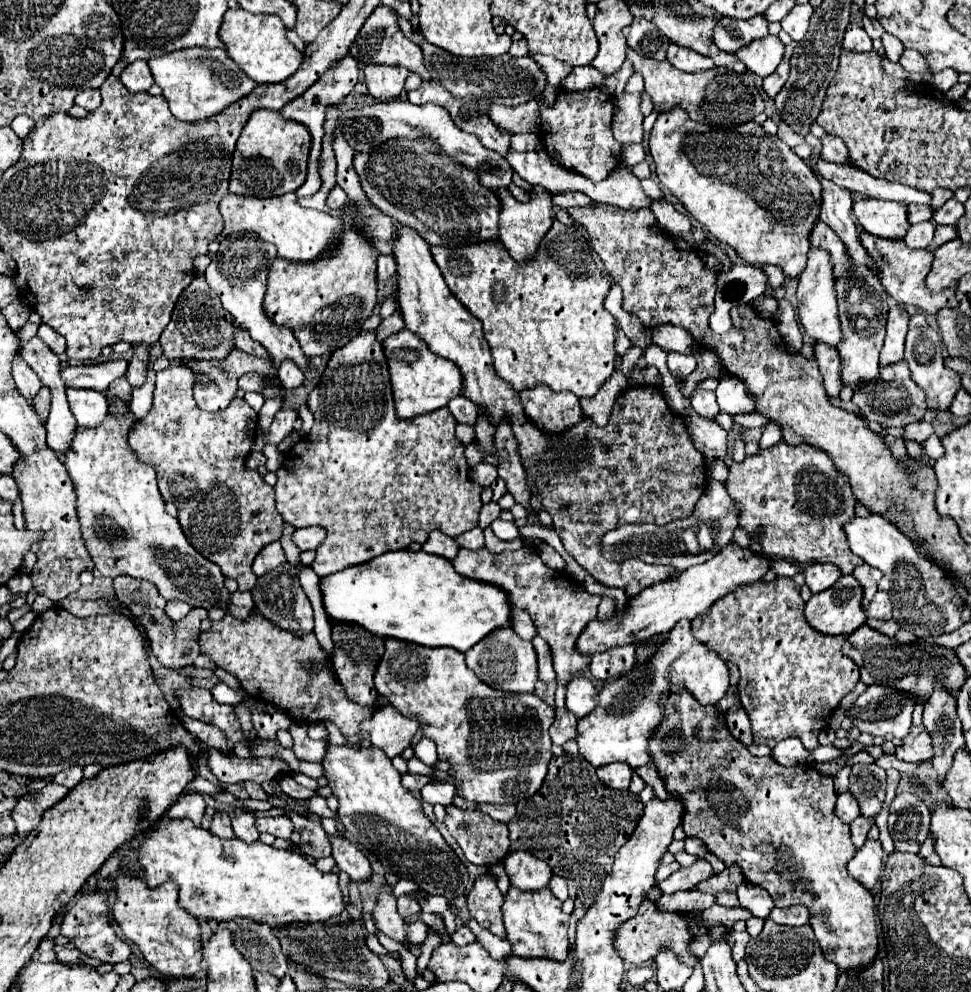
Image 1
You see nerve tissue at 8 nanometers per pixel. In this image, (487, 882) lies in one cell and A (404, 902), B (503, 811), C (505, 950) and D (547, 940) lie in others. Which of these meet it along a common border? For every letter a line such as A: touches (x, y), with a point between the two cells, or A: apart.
A: apart
B: apart
C: touches (485, 929)
D: touches (503, 917)

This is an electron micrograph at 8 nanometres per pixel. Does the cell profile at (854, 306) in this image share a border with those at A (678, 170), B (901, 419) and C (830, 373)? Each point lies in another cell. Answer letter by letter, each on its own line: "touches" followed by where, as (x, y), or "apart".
A: touches (810, 234)
B: touches (870, 382)
C: touches (839, 366)

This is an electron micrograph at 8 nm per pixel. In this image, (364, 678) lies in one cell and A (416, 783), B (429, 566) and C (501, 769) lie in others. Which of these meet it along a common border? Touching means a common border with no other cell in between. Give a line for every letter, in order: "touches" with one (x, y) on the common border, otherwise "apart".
A: apart
B: touches (360, 627)
C: touches (375, 670)

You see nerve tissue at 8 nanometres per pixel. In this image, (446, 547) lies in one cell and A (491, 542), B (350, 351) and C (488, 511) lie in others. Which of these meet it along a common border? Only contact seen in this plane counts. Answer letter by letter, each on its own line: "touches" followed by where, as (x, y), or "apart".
A: apart
B: touches (440, 531)
C: apart

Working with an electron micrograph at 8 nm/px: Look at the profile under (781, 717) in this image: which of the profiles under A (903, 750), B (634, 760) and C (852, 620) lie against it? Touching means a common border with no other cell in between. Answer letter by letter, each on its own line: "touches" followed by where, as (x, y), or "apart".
A: apart
B: touches (704, 643)
C: touches (817, 629)

